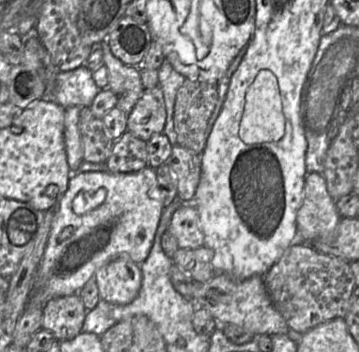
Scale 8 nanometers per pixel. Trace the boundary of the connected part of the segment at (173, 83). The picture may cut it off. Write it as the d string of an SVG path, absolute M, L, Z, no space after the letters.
M166 58L158 69L158 77L166 105L166 122L163 133L168 137L170 144L173 146L176 144L176 133L173 123L175 99L178 89L186 78L178 73Z

